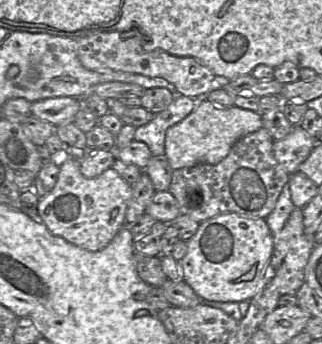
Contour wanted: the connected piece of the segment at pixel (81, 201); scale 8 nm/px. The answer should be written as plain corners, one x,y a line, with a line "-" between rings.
66,152
52,155
52,162
59,167
59,173
53,189
39,200
37,210
42,222
53,235
82,249
98,251
104,248
126,225
131,185
112,168
95,178
86,178
79,171
74,158

